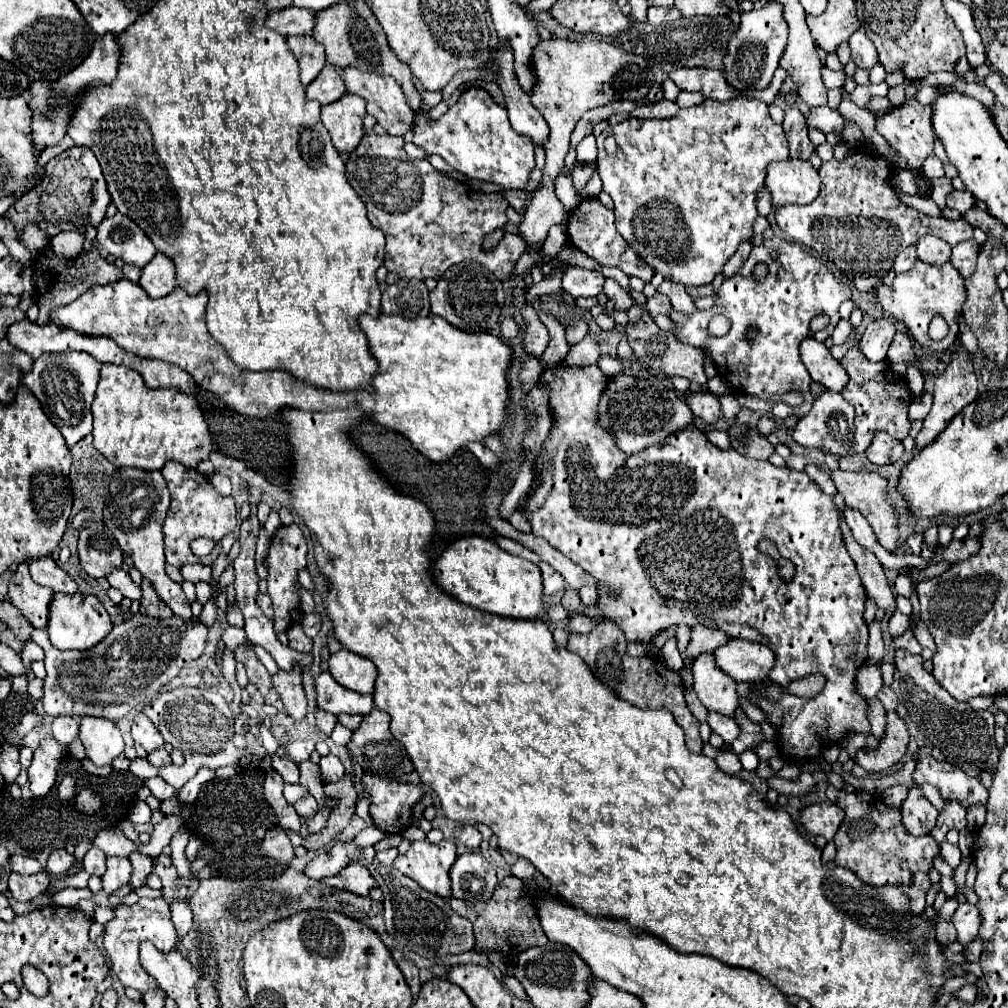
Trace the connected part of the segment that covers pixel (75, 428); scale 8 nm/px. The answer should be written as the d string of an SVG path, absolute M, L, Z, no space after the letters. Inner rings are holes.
M45 353L35 359L31 371L21 379L21 385L39 399L45 415L61 431L69 447L91 433L93 417L89 409L99 383L99 369L101 363L87 353Z

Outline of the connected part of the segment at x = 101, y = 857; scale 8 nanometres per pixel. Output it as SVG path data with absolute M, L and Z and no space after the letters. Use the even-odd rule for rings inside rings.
M91 847L91 849L87 851L85 859L83 859L85 871L87 871L89 875L91 875L91 873L95 873L95 875L103 875L103 873L105 873L105 859L107 859L107 855L105 855L101 849Z

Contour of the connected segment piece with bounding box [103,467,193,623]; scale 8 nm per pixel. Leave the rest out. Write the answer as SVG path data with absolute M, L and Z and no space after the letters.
M137 467L117 469L109 483L109 497L103 507L103 521L111 529L119 547L129 555L144 578L149 579L159 597L173 609L185 623L193 619L191 605L181 589L165 573L165 547L163 547L163 519L169 511L169 491L161 471L141 471Z

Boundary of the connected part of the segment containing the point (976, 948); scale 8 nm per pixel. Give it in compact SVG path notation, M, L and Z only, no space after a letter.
M974 939L965 949L966 959L969 962L978 962L981 951L983 951L983 941L981 939Z

